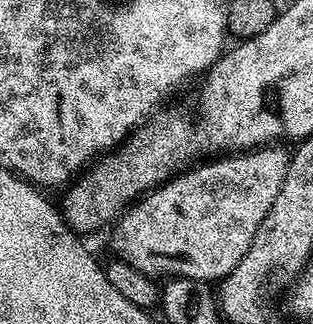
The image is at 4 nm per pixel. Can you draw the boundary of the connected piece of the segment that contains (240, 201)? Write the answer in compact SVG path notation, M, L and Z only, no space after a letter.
M263 146L257 150L235 152L225 158L211 159L214 160L211 164L202 162L179 171L119 215L110 236L110 248L114 251L111 253L151 278L183 276L189 280L221 282L238 265L240 258L248 254L248 246L252 246L260 222L264 222L268 210L272 210L272 202L276 202L276 194L280 194L291 157L291 153L282 148L285 147Z

